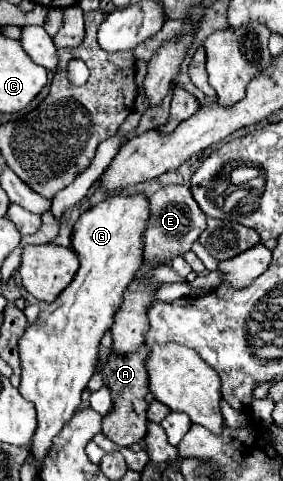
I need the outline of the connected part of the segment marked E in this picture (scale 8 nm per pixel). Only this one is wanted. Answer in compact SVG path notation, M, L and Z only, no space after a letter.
M184 184L160 188L150 198L150 218L144 230L144 264L170 264L174 256L180 256L192 248L198 236L206 228L206 216L202 214L198 202L192 198L190 188Z

